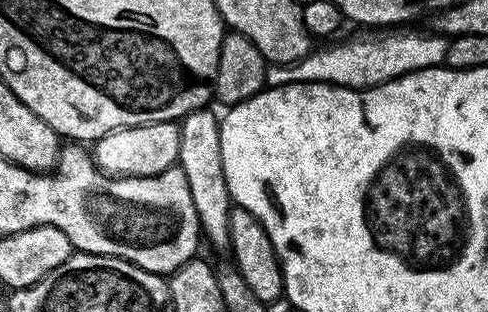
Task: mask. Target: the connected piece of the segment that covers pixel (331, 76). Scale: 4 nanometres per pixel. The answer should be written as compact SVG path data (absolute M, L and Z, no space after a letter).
M403 29L398 33L363 33L360 39L347 39L344 43L332 42L323 45L320 49L312 50L311 54L295 63L276 63L267 68L267 87L283 87L286 83L333 83L336 87L353 87L366 89L368 87L380 87L382 83L388 83L421 69L440 66L447 57L448 40L438 33L431 35L418 35L415 29Z

